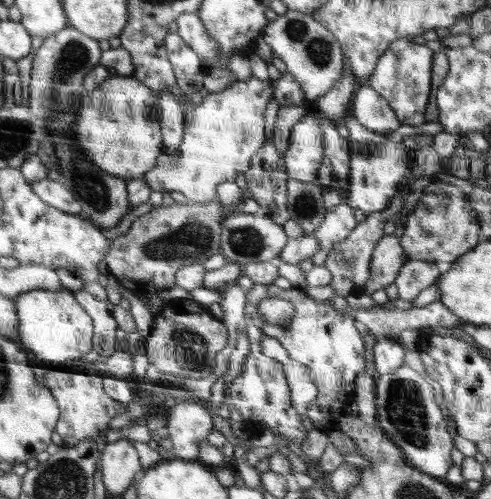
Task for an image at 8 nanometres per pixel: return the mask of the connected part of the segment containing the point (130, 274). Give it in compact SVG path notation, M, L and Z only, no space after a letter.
M216 198L206 203L189 201L168 207L162 205L137 217L126 234L110 242L109 251L104 257L113 283L139 298L177 286L175 274L180 268L191 264L204 266L210 256L219 253L220 223L228 214L229 208Z

